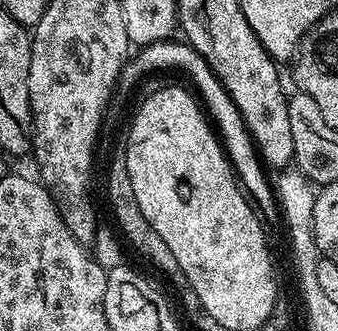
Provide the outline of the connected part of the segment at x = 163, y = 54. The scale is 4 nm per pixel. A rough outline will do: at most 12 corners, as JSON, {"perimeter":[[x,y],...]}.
{"perimeter":[[187,43],[138,48],[116,92],[174,61],[197,84],[249,205],[266,230],[279,225],[275,189],[241,112]]}

